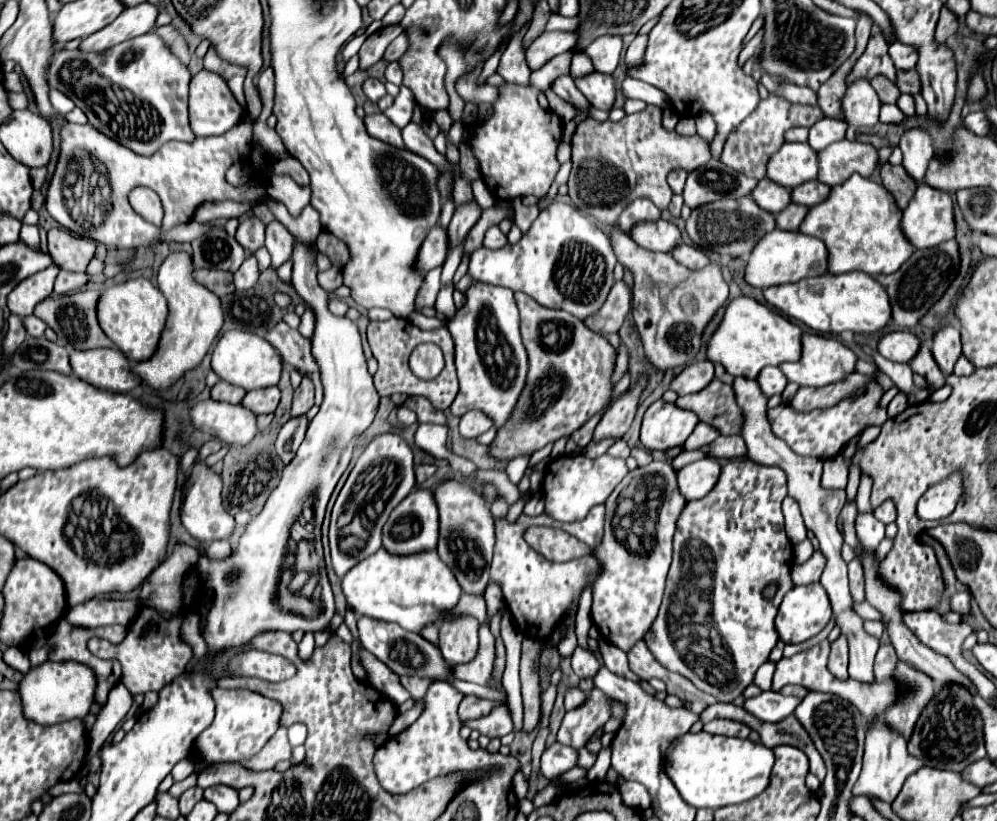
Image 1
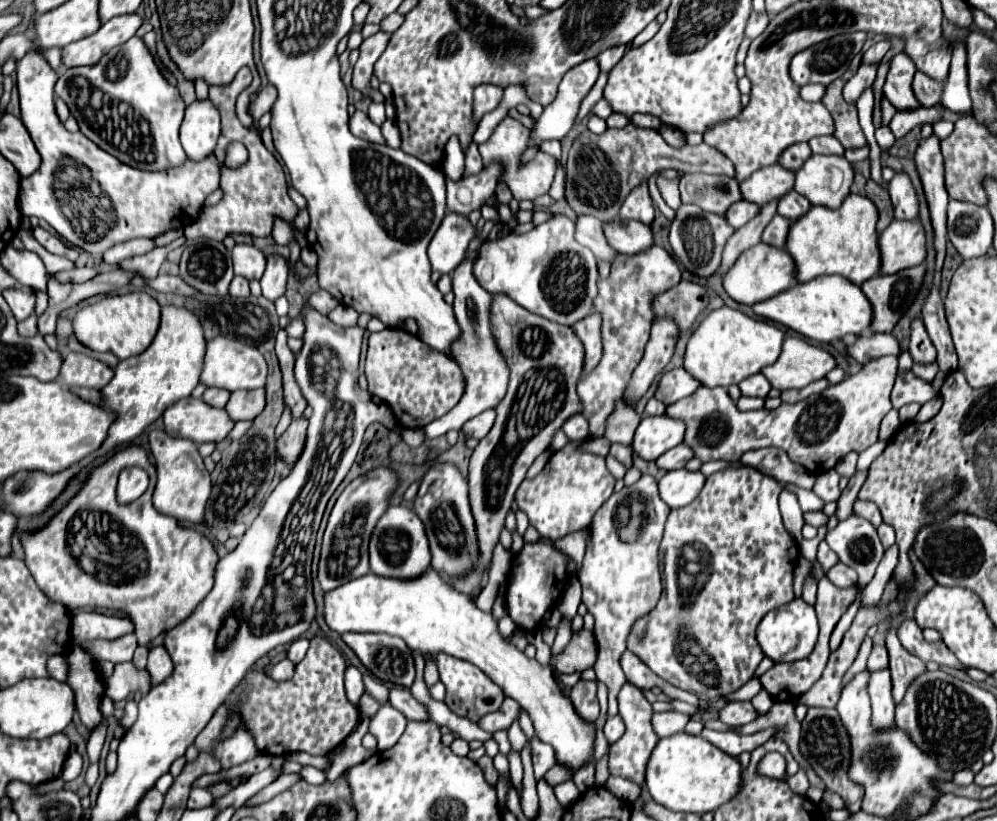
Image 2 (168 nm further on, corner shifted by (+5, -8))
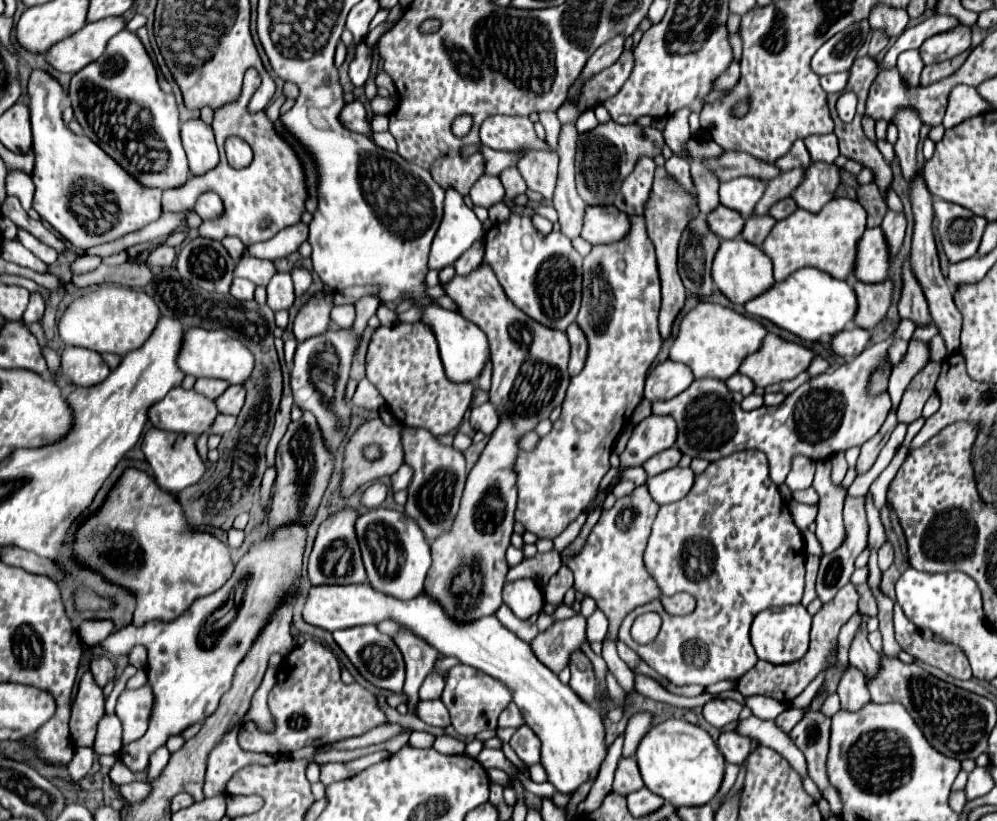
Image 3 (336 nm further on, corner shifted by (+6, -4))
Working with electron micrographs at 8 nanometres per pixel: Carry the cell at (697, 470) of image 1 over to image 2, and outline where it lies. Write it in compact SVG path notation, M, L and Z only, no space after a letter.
M686 468L670 470L658 482L660 498L670 508L682 508L700 494L700 490L704 488L704 482L706 482L706 476L702 472L690 472Z

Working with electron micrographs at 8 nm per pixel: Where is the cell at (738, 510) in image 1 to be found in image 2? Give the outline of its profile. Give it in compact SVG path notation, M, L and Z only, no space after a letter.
M748 466L746 468L726 468L726 470L720 470L720 472L716 472L716 474L706 478L706 484L704 484L700 496L692 504L688 504L684 508L676 508L668 516L664 538L662 538L662 544L660 544L660 562L664 562L662 580L666 582L664 584L664 592L662 592L662 598L660 598L658 606L650 614L642 616L634 624L634 630L628 636L628 650L632 650L636 656L640 656L642 662L656 676L660 676L662 680L666 680L666 682L670 682L670 684L674 684L674 686L678 686L682 690L694 692L702 702L706 702L706 700L710 702L710 700L714 700L718 696L726 696L726 694L738 690L742 684L746 684L754 676L758 664L764 658L764 652L762 652L762 648L760 648L760 644L756 640L756 628L758 628L760 620L770 610L774 610L774 608L778 608L778 606L782 606L782 604L786 604L786 602L790 602L794 598L794 592L792 592L792 570L794 570L794 564L798 562L798 544L790 538L790 534L786 532L786 528L782 524L782 518L780 518L780 512L778 512L778 496L780 496L780 492L782 492L782 486L774 478L762 474L762 472L754 470L754 468L748 468Z

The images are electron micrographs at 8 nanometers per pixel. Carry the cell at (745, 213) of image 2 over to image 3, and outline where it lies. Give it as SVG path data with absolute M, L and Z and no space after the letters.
M717 206L713 212L707 214L707 226L709 230L719 236L721 240L731 240L741 234L741 228L745 224L745 218L741 218L739 212L733 212L725 206Z

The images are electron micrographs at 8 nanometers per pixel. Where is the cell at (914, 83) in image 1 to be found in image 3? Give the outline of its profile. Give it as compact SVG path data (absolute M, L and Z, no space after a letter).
M971 48L965 50L963 54L951 58L951 60L943 60L943 62L937 62L937 64L927 64L927 66L923 68L923 72L921 72L921 84L933 84L933 82L937 82L937 80L941 80L941 78L953 74L953 72L959 70L961 64L967 60L969 52L971 52Z

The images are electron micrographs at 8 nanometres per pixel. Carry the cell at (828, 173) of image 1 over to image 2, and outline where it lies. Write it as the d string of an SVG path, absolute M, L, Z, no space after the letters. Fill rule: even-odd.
M810 156L796 172L794 190L812 200L812 204L838 208L850 194L852 182L854 170L844 156ZM832 170L840 174L840 180L832 180Z

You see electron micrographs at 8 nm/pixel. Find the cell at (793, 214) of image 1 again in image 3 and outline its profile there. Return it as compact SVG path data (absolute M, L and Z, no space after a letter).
M749 216L745 220L745 226L741 230L741 236L755 246L761 246L763 240L767 238L767 234L771 232L775 220L771 216Z

